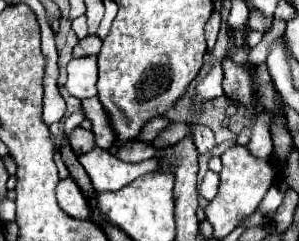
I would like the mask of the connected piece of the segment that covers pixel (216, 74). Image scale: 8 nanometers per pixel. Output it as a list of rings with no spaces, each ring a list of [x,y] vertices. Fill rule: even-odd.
[[[215,64],[209,70],[209,74],[197,84],[197,104],[195,104],[197,110],[199,110],[203,100],[213,100],[213,98],[223,96],[221,82],[223,82],[223,70],[221,70],[221,64]]]

